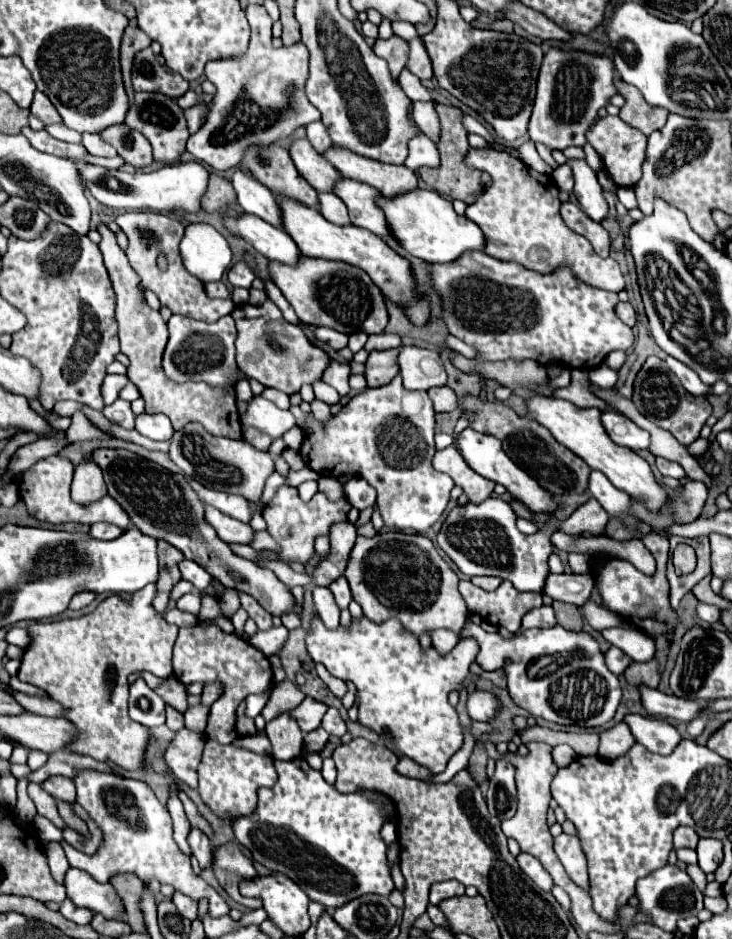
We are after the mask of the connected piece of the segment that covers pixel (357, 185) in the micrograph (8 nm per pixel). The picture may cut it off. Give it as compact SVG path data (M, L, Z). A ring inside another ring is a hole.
M341 179L335 187L335 195L341 197L347 205L351 223L355 227L363 227L379 237L391 235L385 213L381 211L381 207L377 207L377 199L381 199L381 195L375 187L353 179Z

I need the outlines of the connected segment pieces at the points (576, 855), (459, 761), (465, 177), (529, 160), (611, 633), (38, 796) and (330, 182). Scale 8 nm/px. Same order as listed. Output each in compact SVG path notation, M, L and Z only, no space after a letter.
M561 833L559 837L554 838L553 846L560 861L563 861L563 867L567 871L567 875L577 885L587 887L589 885L587 860L582 851L579 839L576 836Z
M463 727L464 744L449 760L446 769L435 775L430 781L433 783L446 783L450 781L461 769L464 769L469 764L471 753L475 746L475 739Z
M437 103L435 109L437 109L439 119L441 119L441 141L437 145L437 149L441 153L441 167L439 169L421 167L417 173L439 195L447 195L451 199L477 199L487 189L491 177L489 177L489 173L477 171L477 169L467 167L463 163L463 157L469 149L469 142L467 129L461 125L461 111L457 107L449 107L449 105L441 105L441 103Z
M529 139L529 141L525 141L521 147L515 147L515 149L511 149L511 151L515 151L515 153L519 153L521 155L521 159L529 165L529 167L533 167L535 171L539 171L539 173L547 173L547 175L551 175L551 167L539 157L539 153L537 153L537 149L535 149L535 143Z
M615 627L615 629L603 629L601 635L621 651L625 651L633 661L649 661L655 655L655 643L649 635L643 631L637 631L633 627Z
M29 781L27 791L29 791L29 797L33 799L33 803L37 807L37 813L43 815L43 817L47 817L55 827L63 829L65 823L63 823L63 819L57 813L57 799L51 797L49 793L45 793L37 783L31 783L31 781Z
M299 139L291 143L289 153L297 171L307 179L307 183L313 189L329 191L329 193L333 191L335 181L341 179L341 175L333 171L333 165L323 155L319 155L307 139Z

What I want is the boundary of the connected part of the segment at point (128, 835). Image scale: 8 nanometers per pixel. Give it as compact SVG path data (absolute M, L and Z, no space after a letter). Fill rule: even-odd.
M95 769L75 771L75 775L71 779L77 787L77 803L89 813L89 817L103 831L103 843L95 855L69 855L69 851L65 851L71 867L89 871L101 883L109 881L117 873L135 873L143 883L157 879L161 885L173 885L175 891L185 893L187 897L191 897L195 901L201 897L207 897L209 899L209 911L213 917L221 917L221 915L229 913L229 905L223 901L223 897L219 897L219 893L211 885L207 885L199 875L193 873L189 857L177 847L177 843L171 835L171 817L169 817L167 809L159 803L159 799L155 797L155 793L151 791L151 787L145 781L129 779L129 777L119 775L119 773L101 773Z

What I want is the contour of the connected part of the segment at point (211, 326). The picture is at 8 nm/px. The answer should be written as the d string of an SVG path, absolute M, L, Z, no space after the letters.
M171 315L167 327L169 327L169 341L163 351L163 371L171 381L175 383L205 381L213 387L233 385L237 377L235 345L233 345L237 337L237 329L231 315L225 315L215 323L203 323L183 315Z

